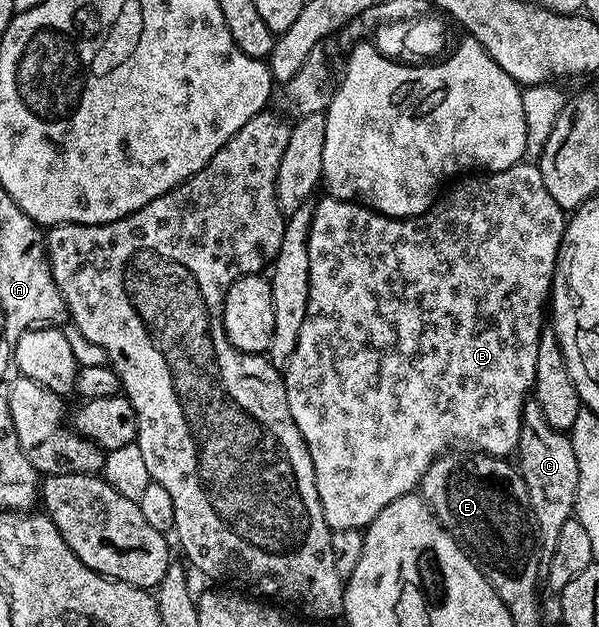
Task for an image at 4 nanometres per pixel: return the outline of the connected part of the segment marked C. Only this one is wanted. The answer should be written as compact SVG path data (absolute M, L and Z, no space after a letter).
M535 401L526 402L522 415L520 455L519 470L532 496L531 510L539 528L539 543L542 548L551 549L559 541L563 521L570 519L575 511L579 461L575 461L572 438L566 432L550 427L543 417L541 406Z

